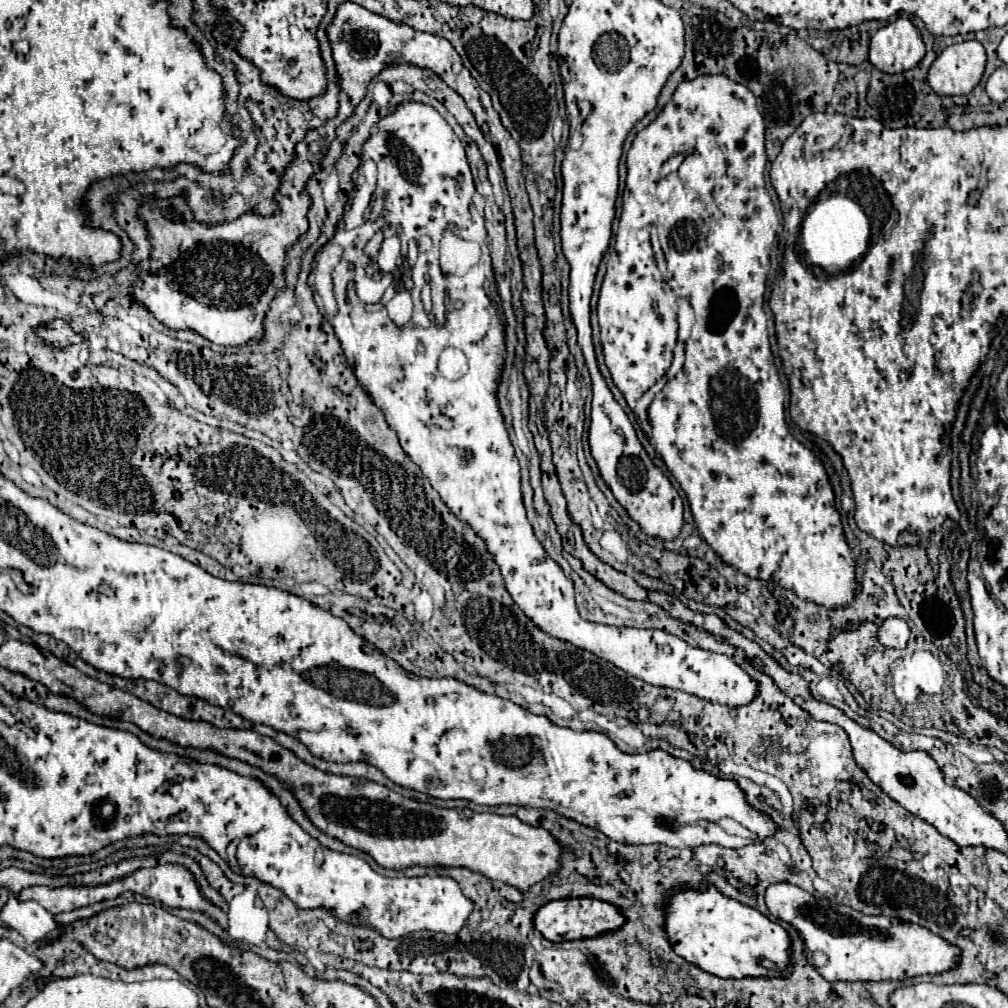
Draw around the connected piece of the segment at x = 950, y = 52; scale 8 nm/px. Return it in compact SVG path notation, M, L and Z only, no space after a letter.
M979 41L947 47L929 67L927 83L941 97L969 95L985 71L985 49Z

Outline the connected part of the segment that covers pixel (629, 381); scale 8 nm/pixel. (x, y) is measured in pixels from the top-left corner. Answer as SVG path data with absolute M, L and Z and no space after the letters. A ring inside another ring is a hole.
M701 75L701 77L693 79L693 81L683 81L675 89L671 101L659 113L659 117L649 127L645 127L643 131L637 133L637 137L635 137L635 141L633 141L633 145L631 145L631 149L627 153L627 183L625 183L625 191L623 191L623 209L621 209L621 217L619 217L619 233L617 233L617 239L615 239L615 249L613 249L609 261L607 261L607 273L605 273L603 287L601 287L599 301L597 301L599 337L601 337L605 365L607 365L609 373L611 373L613 383L623 393L627 405L635 407L633 412L636 414L636 420L640 422L638 424L643 432L646 435L651 433L649 443L655 447L657 455L663 459L663 463L667 465L667 469L671 471L671 475L677 479L683 493L687 495L695 525L697 525L701 537L707 541L707 545L717 553L717 557L721 557L723 563L735 567L739 573L743 573L743 575L747 575L751 579L777 583L783 589L793 591L801 599L813 601L813 603L817 603L817 605L821 605L825 609L837 609L837 607L847 607L851 603L853 595L855 595L855 589L859 585L857 575L855 575L857 561L855 561L855 555L851 553L849 545L847 545L843 525L841 525L841 515L835 509L835 493L833 493L833 487L829 483L829 477L827 477L827 471L825 471L823 463L815 457L815 453L811 449L807 449L803 443L799 443L789 433L789 427L787 427L787 421L785 421L785 405L783 405L785 403L785 389L781 385L781 379L779 379L777 367L773 363L773 355L771 355L772 341L770 337L776 336L775 324L772 316L763 309L767 276L771 270L769 253L771 245L775 241L775 231L779 227L779 217L775 213L773 201L771 201L771 197L769 197L769 193L765 189L765 181L763 181L763 171L765 171L765 163L767 163L765 143L763 141L765 141L765 123L763 123L763 117L761 117L761 113L757 109L757 101L753 99L753 93L747 87L741 87L739 83L733 83L731 79L725 79L725 75ZM675 155L683 155L683 163L679 165L677 171L661 177L663 163L669 161ZM653 223L655 223L655 227L659 231L661 249L665 253L669 283L665 283L661 279L661 273L657 269L657 263L655 263L655 257L653 257L653 251L651 251L651 245L649 245L649 229L651 229ZM693 311L695 311L695 325L693 325L693 331L691 331L691 316L693 315L685 313L694 313ZM665 371L667 371L667 379L671 379L671 381L667 381L667 385L664 387L663 373Z

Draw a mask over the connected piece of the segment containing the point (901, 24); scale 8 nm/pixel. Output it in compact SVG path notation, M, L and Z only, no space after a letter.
M897 19L871 37L869 61L883 73L913 69L925 55L923 39L909 19Z

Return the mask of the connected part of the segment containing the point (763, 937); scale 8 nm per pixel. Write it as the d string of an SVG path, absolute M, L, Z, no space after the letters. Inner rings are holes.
M683 885L663 899L665 911L665 933L673 951L685 961L701 967L707 973L717 977L777 977L781 975L791 959L789 959L789 935L779 925L769 921L757 909L743 905L731 897L725 897L713 885L707 885L705 891L693 889L691 885ZM765 957L775 963L773 969L765 969L759 965L759 959Z

